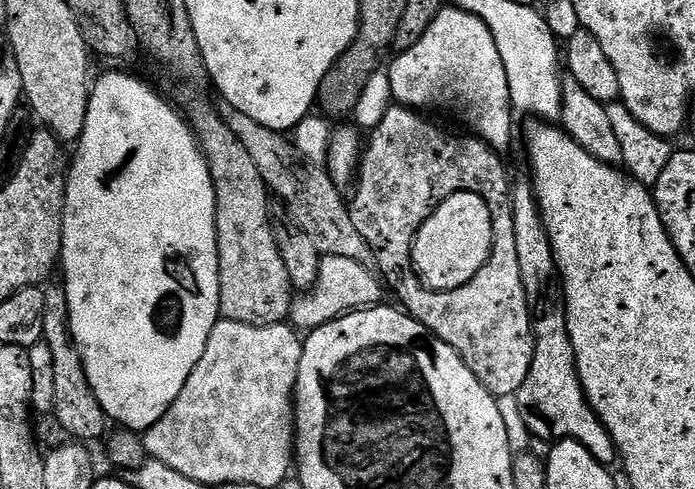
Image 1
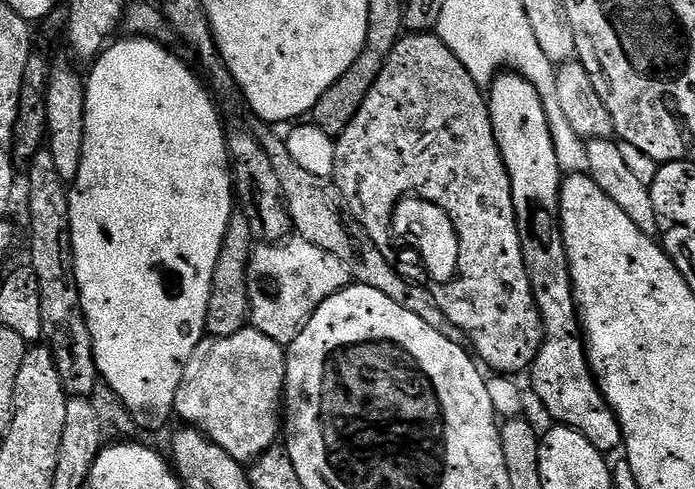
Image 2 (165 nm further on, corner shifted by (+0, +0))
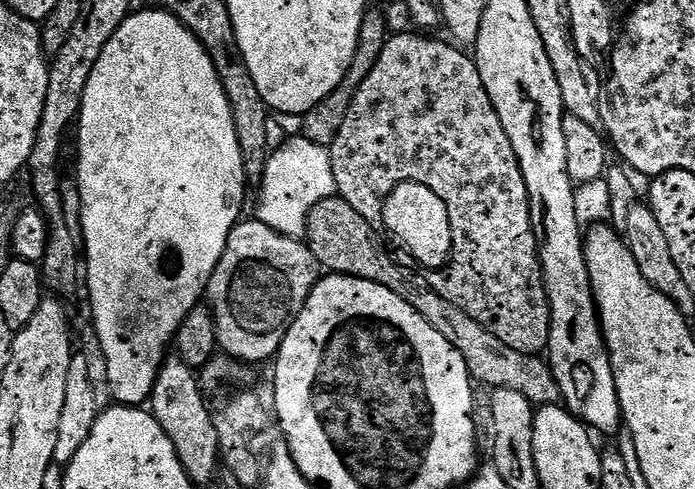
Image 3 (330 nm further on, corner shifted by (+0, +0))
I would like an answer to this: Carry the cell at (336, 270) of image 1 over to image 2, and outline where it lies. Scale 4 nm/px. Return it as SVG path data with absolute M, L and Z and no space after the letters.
M288 238L277 244L257 243L253 247L251 258L248 259L248 311L251 327L266 334L266 338L274 338L274 342L290 345L296 341L306 322L310 322L314 310L318 310L318 306L322 306L326 298L338 294L351 283L353 279L348 267L338 262L334 254L326 254L326 250L310 242L299 238Z

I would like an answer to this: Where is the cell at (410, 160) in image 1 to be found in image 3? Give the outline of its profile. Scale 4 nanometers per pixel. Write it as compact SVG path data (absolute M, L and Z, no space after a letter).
M416 30L389 35L382 54L378 54L378 62L374 66L374 70L370 70L366 82L362 82L358 94L352 99L350 114L346 114L346 122L342 122L342 130L338 130L338 138L334 138L334 142L330 146L337 193L340 199L350 202L350 206L354 206L354 210L358 210L358 214L362 214L362 218L366 218L366 222L376 226L381 223L383 218L383 204L396 186L406 182L428 186L445 202L446 208L449 210L450 231L453 234L451 260L440 271L433 271L427 277L429 286L442 298L446 298L446 302L458 306L458 310L470 314L470 318L474 318L474 322L478 322L483 328L490 330L490 334L494 334L494 338L498 338L498 342L506 342L506 346L510 346L510 350L518 350L527 356L541 355L547 349L550 338L550 306L548 305L548 295L544 289L544 275L540 269L540 249L536 232L532 229L528 191L526 190L526 182L522 178L520 163L514 154L514 146L510 146L510 138L506 138L506 130L502 130L502 122L494 110L494 102L490 102L490 94L486 94L486 86L482 86L482 74L478 70L475 59L469 53L467 56L464 53L467 51L463 47L457 46L447 39L444 39L445 41L435 40L432 36L435 35L421 34Z

